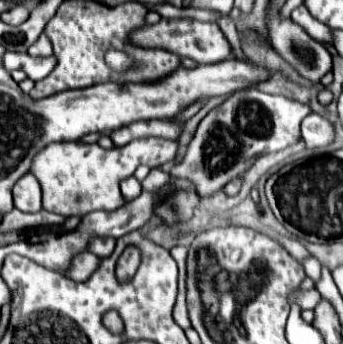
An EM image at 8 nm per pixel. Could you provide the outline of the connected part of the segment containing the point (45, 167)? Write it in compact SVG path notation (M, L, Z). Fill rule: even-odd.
M148 137L148 139L136 139L130 141L124 147L112 147L102 149L98 143L82 145L76 141L64 141L64 143L50 143L46 149L42 149L32 163L32 173L42 185L42 207L50 213L58 213L64 217L80 215L84 217L90 211L104 209L114 211L122 207L126 201L120 193L120 181L134 175L138 165L148 165L150 169L160 167L164 163L170 163L176 159L178 153L178 141Z

